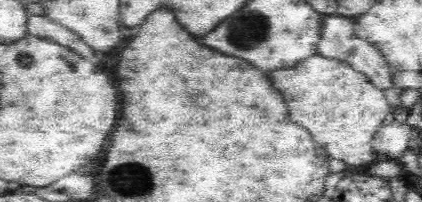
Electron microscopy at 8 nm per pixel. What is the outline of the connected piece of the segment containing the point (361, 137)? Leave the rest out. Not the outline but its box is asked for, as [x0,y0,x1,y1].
[268,56,390,167]

